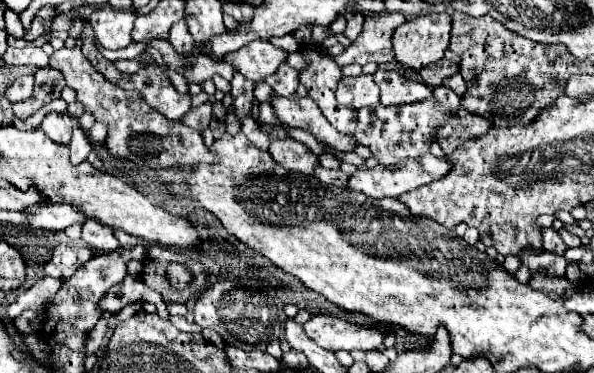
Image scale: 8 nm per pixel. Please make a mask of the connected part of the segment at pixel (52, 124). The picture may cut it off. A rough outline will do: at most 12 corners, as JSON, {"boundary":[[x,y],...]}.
{"boundary":[[48,113],[40,129],[56,143],[70,143],[74,119]]}

